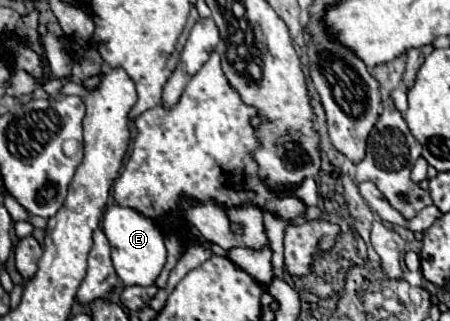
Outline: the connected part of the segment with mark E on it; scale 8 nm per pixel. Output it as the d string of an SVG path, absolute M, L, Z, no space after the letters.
M112 205L104 213L102 231L110 241L112 263L124 285L142 285L142 287L152 285L160 275L162 267L166 265L164 235L156 227L156 223L152 223L152 219L144 219L144 215L132 211L130 207Z

